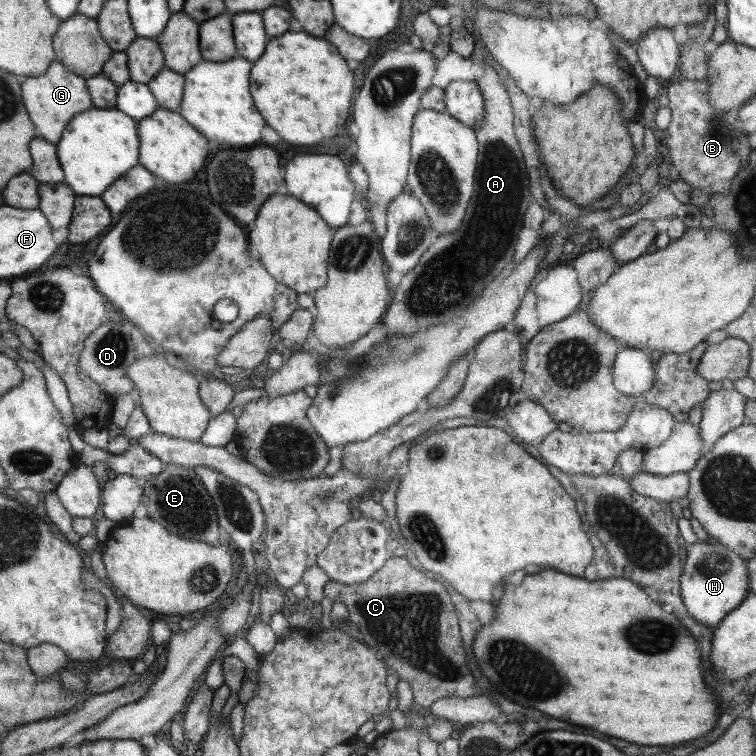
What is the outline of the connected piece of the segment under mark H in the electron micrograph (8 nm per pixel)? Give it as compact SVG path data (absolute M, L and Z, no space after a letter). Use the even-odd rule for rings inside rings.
M697 541L685 547L686 562L683 563L682 574L682 603L686 605L687 612L707 628L717 627L723 618L734 608L737 608L749 593L749 584L745 560L737 556L730 549L717 543L707 544Z

